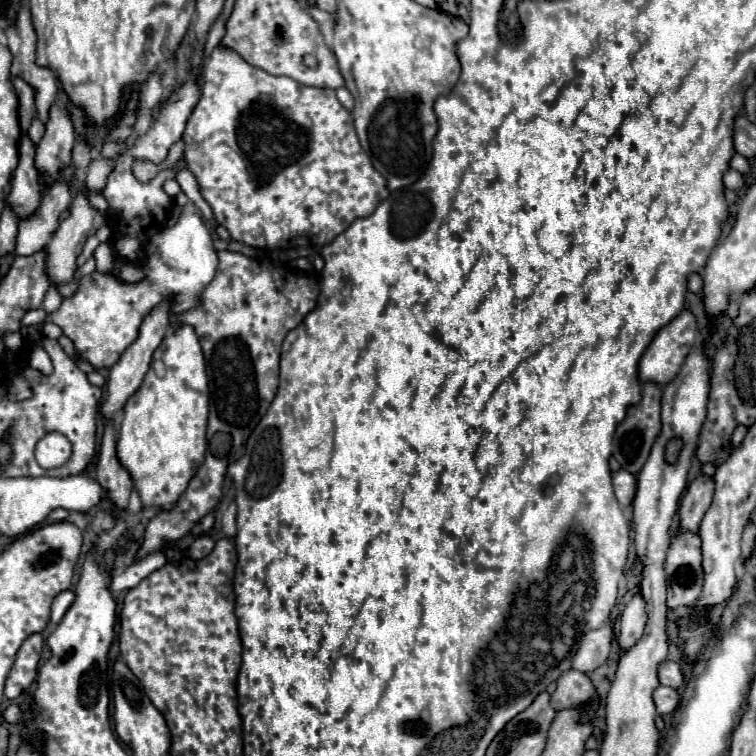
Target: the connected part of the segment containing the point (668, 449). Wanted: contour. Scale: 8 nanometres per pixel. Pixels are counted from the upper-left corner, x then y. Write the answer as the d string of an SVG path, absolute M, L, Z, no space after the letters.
M669 440L667 446L665 446L665 460L667 464L675 464L677 456L679 456L679 448L683 448L683 442L681 440Z

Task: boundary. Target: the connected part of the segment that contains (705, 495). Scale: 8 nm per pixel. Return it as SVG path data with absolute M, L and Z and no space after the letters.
M699 474L683 492L681 508L679 508L679 528L697 532L701 518L705 516L707 508L711 506L715 492L715 482L707 474Z

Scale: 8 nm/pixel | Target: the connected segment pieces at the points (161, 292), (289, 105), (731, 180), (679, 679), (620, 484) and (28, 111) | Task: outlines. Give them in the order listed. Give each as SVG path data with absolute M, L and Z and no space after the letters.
M193 202L183 206L177 222L171 228L165 228L151 238L145 248L145 256L147 258L141 266L147 274L145 280L127 284L111 274L93 272L91 276L81 278L81 286L75 296L63 298L61 308L47 316L49 322L61 326L63 334L73 340L81 358L91 362L95 368L111 368L137 338L137 330L145 314L171 294L175 296L175 314L195 308L199 294L213 280L217 268L217 252L213 248L211 230L201 210Z
M221 44L211 52L211 56L205 64L203 78L205 78L203 96L197 102L197 106L187 122L185 134L183 134L183 140L185 140L185 154L183 156L185 156L189 170L197 178L201 196L215 210L217 222L229 230L233 240L249 244L249 246L257 246L263 250L277 250L277 248L289 250L289 248L299 248L299 246L323 246L323 244L329 244L331 240L335 240L335 236L339 236L355 218L369 216L379 206L379 202L383 202L389 196L387 180L373 168L371 158L363 152L363 148L357 140L355 128L353 128L353 118L339 104L335 90L309 88L309 86L303 86L303 84L287 78L287 76L271 76L259 68L253 68L237 52L233 52L231 48L225 48Z
M731 168L727 170L727 174L723 176L723 182L725 182L725 188L729 188L729 190L733 190L733 192L741 192L741 190L747 186L742 174Z
M661 662L659 664L659 682L663 686L679 688L683 684L683 674L681 674L681 664L679 662Z
M617 470L613 472L613 490L615 490L615 496L619 500L619 504L625 508L633 502L635 498L635 492L637 492L637 478L631 474L631 472L623 472L623 470Z
M13 78L15 92L19 96L19 122L21 130L27 132L31 126L31 120L35 118L35 88L31 88L25 80Z

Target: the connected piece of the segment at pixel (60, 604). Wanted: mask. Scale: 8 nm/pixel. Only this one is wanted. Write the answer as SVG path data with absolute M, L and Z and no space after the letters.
M71 590L61 592L61 594L53 600L53 606L51 606L51 616L63 616L63 614L69 610L69 606L73 604L73 600L75 600L75 594L73 594Z

